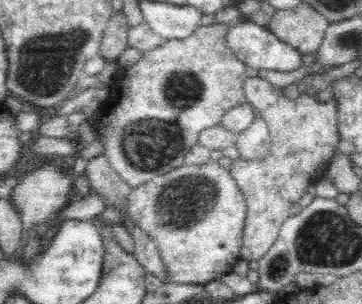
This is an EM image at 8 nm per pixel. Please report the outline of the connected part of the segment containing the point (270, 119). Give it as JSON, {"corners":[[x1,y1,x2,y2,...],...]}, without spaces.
{"corners":[[263,74,246,78,243,89,246,102,267,122,272,142,272,148,263,159,239,158,228,167,246,201,240,256,247,261,257,261,276,242,282,224,290,217,290,209,298,206,298,200,309,186,322,179,318,168,332,158,341,135,333,98,320,103,314,96,301,92,295,99,289,99,281,89,267,82]]}

